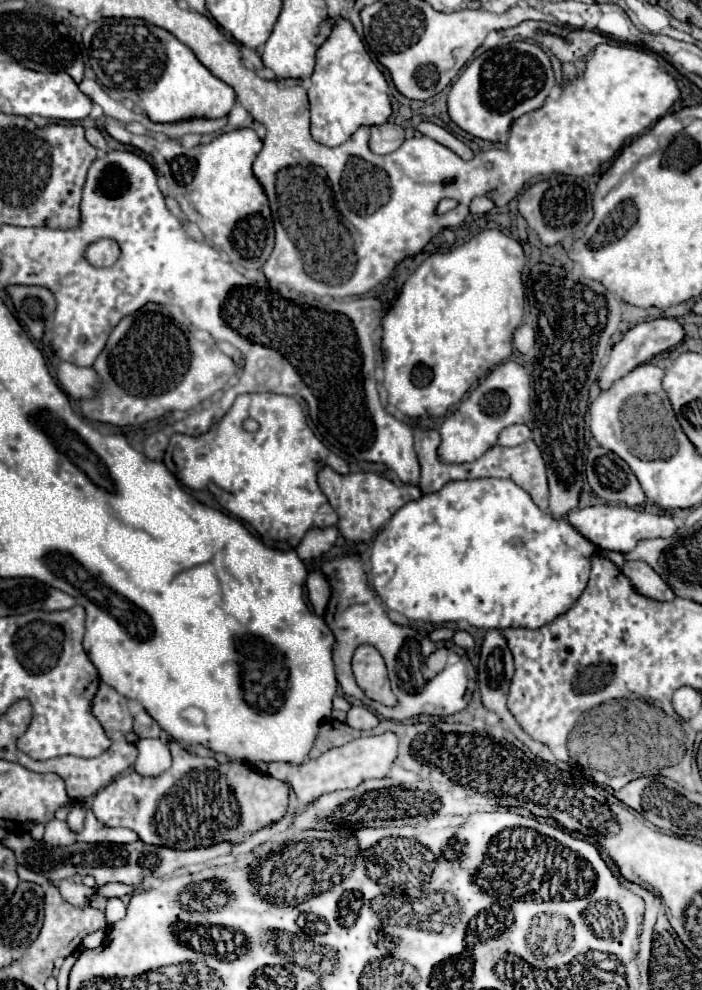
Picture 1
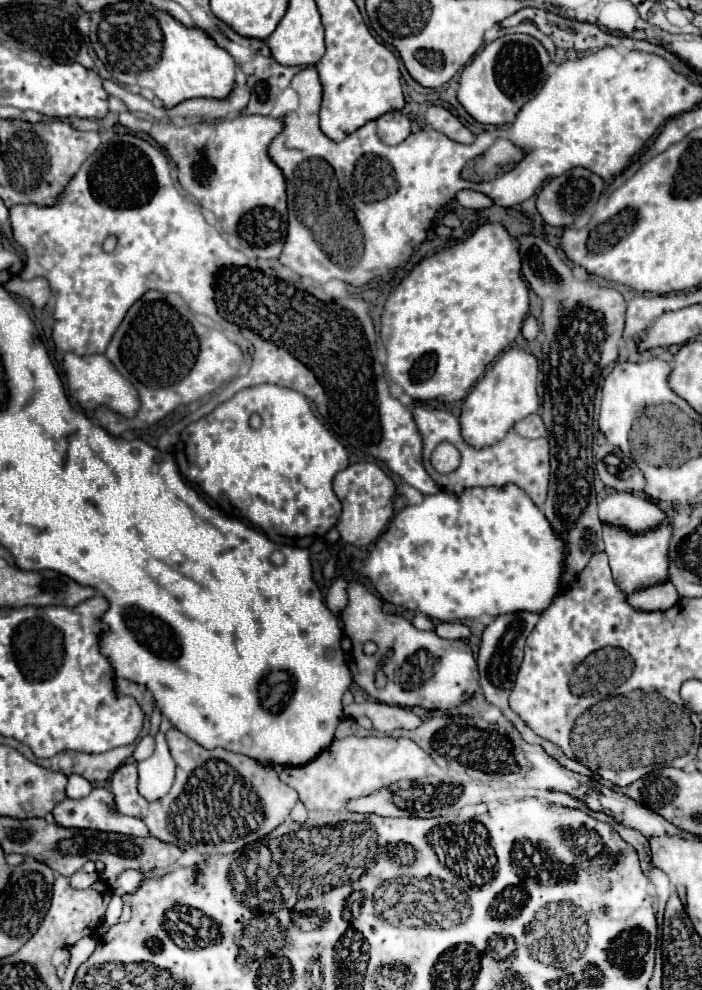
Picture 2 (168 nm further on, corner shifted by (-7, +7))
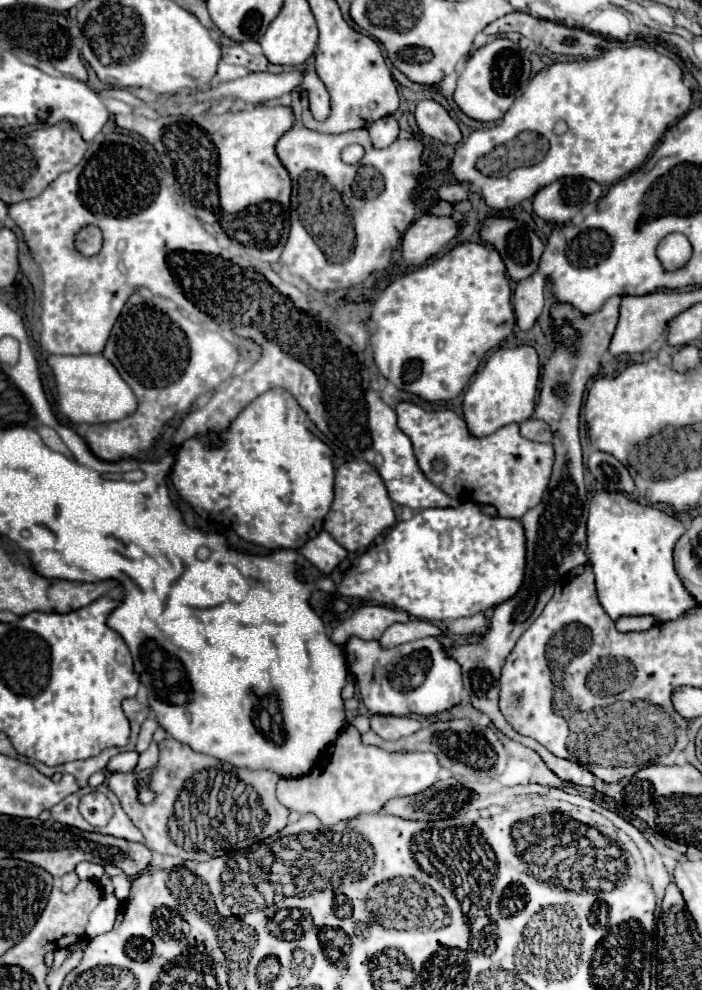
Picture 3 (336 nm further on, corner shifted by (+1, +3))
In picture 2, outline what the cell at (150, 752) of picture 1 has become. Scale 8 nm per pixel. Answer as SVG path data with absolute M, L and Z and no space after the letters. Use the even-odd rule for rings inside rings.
M158 731L154 741L156 741L154 753L138 763L138 777L140 777L138 791L150 801L156 801L170 791L174 781L174 769L176 769L164 733Z

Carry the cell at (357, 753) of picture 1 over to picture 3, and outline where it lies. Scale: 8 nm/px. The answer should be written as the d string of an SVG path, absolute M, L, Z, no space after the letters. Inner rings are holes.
M348 725L334 745L330 745L316 761L306 777L280 779L278 799L284 807L298 813L314 813L326 827L352 819L360 813L380 813L394 797L418 795L438 781L440 771L434 753L388 753L384 749L364 745L354 725Z

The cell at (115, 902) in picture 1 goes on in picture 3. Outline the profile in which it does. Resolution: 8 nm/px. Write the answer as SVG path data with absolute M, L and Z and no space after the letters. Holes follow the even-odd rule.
M114 893L104 895L102 901L98 903L98 907L90 913L90 921L88 921L88 929L86 929L88 939L94 939L102 933L108 933L114 927L118 909L120 909L120 901L116 899L116 895Z

